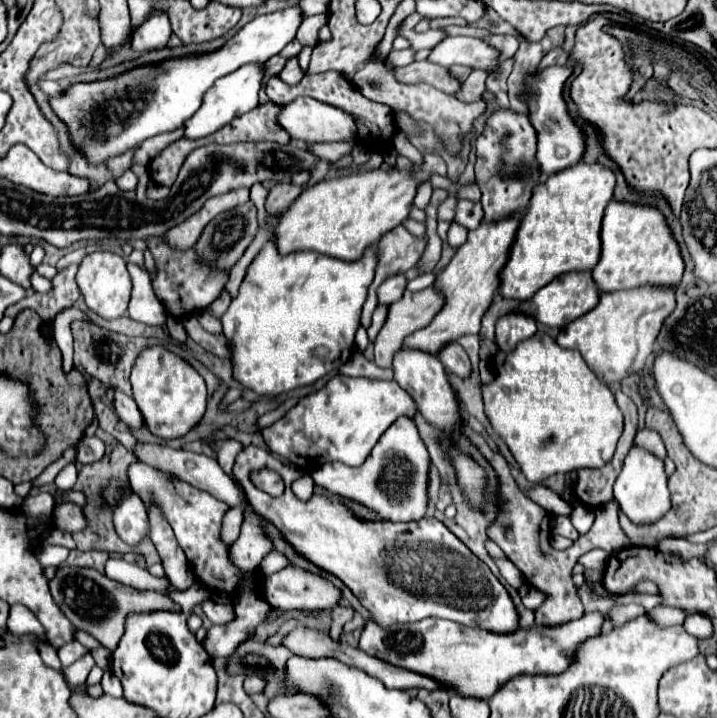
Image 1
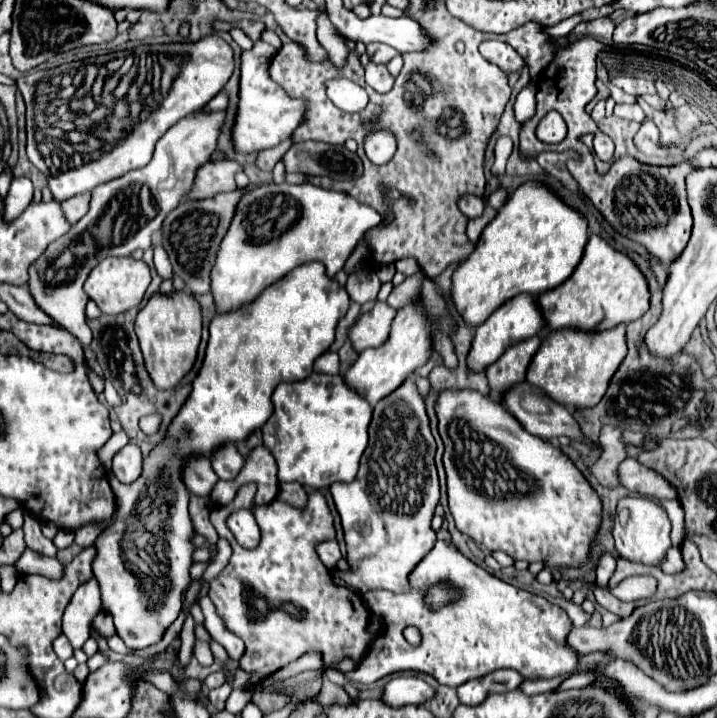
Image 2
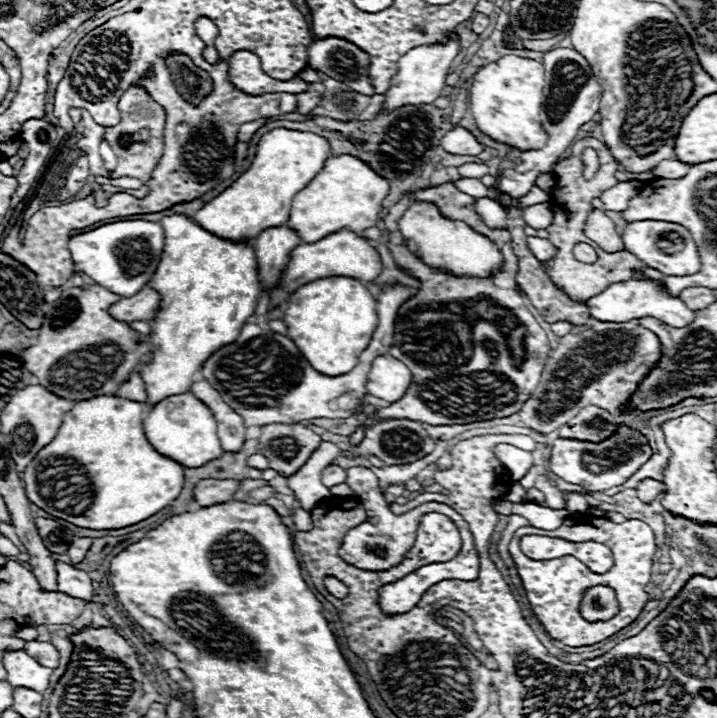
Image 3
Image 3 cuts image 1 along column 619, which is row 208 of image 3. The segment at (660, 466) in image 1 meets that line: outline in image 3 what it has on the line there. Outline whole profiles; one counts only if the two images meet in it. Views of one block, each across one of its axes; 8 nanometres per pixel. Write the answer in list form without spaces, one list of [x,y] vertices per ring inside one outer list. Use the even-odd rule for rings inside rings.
[[[478,198],[476,200],[476,212],[484,218],[484,222],[490,228],[506,228],[506,208],[502,208],[498,202],[488,200],[488,198]]]

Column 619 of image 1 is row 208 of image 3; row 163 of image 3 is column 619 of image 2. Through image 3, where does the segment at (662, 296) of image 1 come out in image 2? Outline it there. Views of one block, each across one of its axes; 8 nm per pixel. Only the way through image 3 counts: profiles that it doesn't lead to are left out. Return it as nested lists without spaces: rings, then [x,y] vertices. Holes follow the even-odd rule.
[[[624,324],[598,330],[598,332],[576,332],[576,330],[560,330],[544,336],[542,346],[534,354],[526,382],[542,388],[554,402],[572,408],[594,408],[604,396],[612,374],[618,370],[620,362],[626,356],[626,340],[624,340]]]

